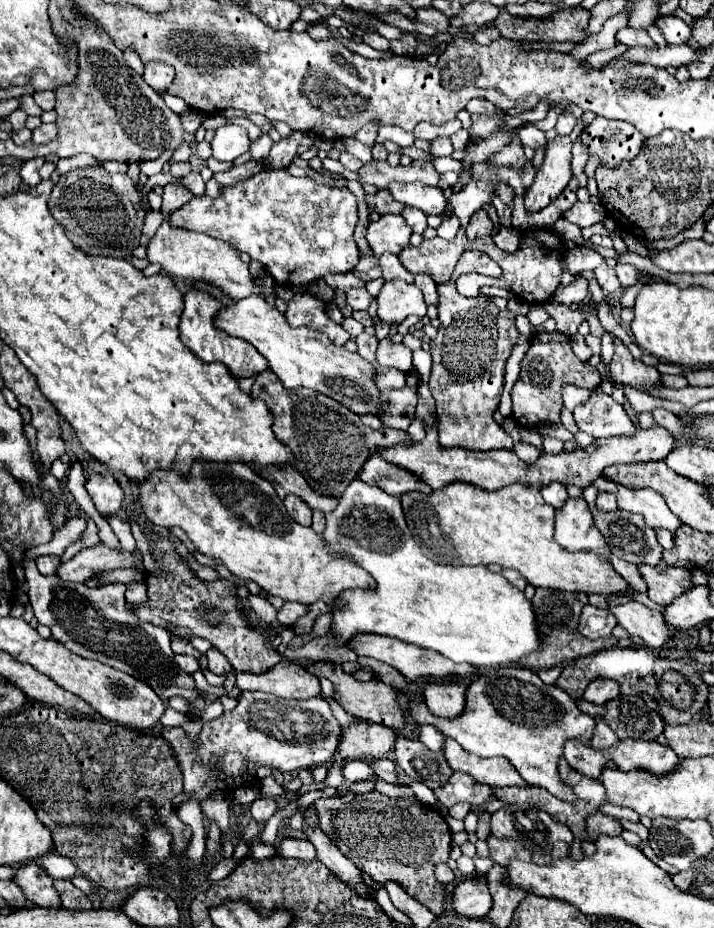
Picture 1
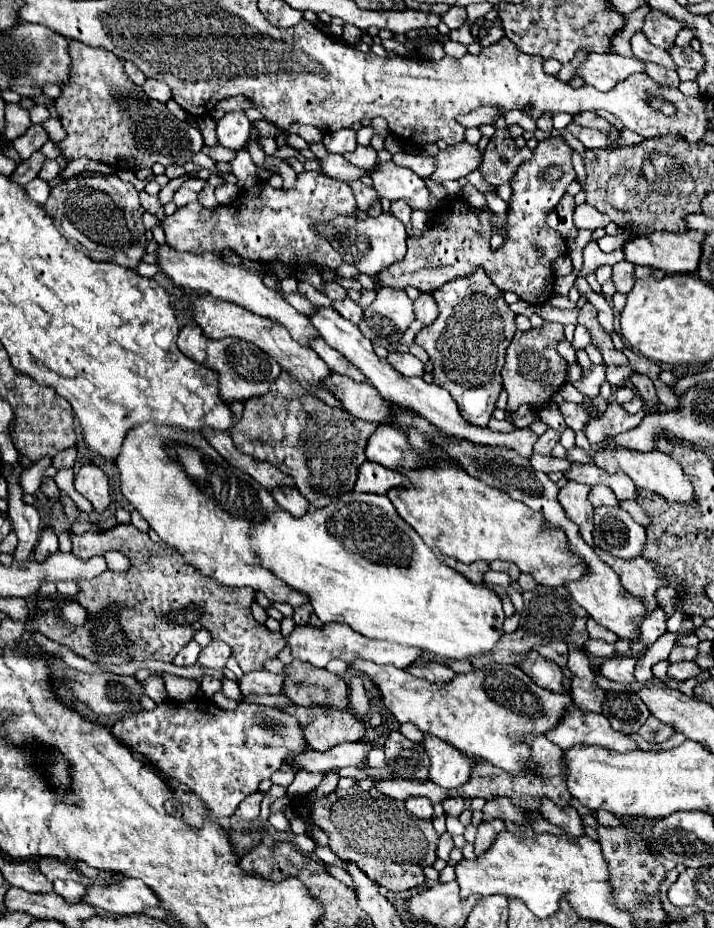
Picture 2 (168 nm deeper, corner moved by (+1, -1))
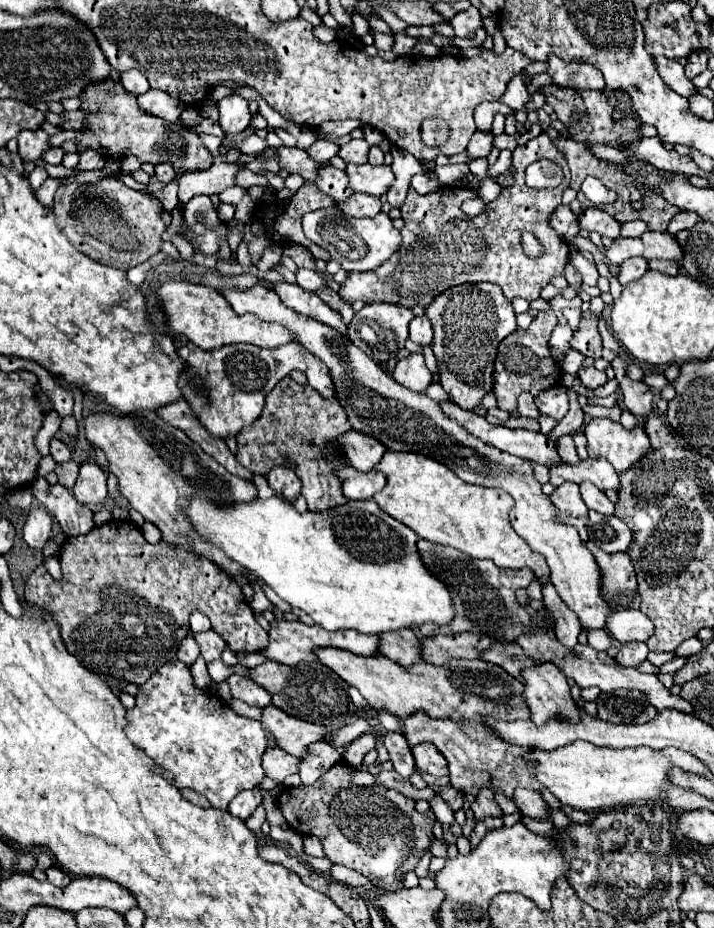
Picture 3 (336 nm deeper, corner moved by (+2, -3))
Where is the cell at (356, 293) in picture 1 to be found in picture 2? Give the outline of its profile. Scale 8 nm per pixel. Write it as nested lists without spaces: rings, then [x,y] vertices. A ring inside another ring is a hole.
[[[325,281],[325,283],[323,283],[323,293],[325,293],[329,299],[333,299],[333,301],[341,301],[341,299],[347,297],[347,291],[345,291],[339,283],[335,283],[335,281]]]

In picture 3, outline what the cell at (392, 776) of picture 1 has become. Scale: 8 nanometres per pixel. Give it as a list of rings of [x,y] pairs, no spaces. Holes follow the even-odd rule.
[[[268,747],[264,757],[262,757],[262,765],[266,769],[266,775],[276,779],[276,781],[284,781],[288,775],[294,775],[298,773],[298,767],[300,767],[300,761],[298,757],[294,755],[288,755],[286,751],[282,751],[280,747]]]

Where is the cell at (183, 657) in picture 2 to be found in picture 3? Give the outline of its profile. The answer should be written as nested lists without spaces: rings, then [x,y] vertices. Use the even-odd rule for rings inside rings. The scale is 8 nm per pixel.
[[[188,635],[178,649],[178,659],[168,661],[162,665],[154,675],[140,685],[140,693],[136,697],[136,707],[126,711],[126,735],[154,761],[156,773],[172,773],[172,785],[178,789],[192,789],[204,795],[214,809],[228,811],[228,803],[244,789],[254,789],[266,777],[262,767],[262,755],[268,749],[268,731],[262,729],[260,721],[238,717],[224,701],[210,695],[208,691],[200,691],[192,683],[192,675],[186,665],[192,665],[200,657],[198,643],[194,637]]]

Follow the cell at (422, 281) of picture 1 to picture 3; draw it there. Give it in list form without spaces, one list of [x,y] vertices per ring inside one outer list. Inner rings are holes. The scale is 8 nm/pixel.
[[[426,315],[422,317],[414,317],[410,321],[410,339],[418,345],[430,345],[432,343],[432,323],[430,319],[426,319]]]

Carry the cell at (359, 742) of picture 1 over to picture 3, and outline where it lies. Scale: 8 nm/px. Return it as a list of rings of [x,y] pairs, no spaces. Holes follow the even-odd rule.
[[[274,705],[262,709],[262,725],[274,735],[278,747],[282,747],[294,757],[306,757],[308,747],[318,741],[326,741],[334,745],[332,733],[324,725],[286,715],[282,709]]]

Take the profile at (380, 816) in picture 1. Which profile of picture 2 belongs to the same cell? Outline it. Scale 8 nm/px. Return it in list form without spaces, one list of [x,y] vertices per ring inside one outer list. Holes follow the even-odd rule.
[[[337,787],[333,793],[315,801],[311,801],[309,795],[301,797],[299,801],[291,799],[291,809],[295,809],[295,813],[307,819],[309,823],[315,823],[329,837],[329,847],[337,857],[355,863],[371,881],[387,887],[389,891],[407,891],[407,889],[421,887],[425,883],[423,867],[433,865],[433,861],[437,859],[435,851],[437,851],[439,835],[435,833],[431,819],[417,819],[405,809],[403,801],[395,801],[377,789],[375,793],[365,793],[359,787],[353,789]]]

